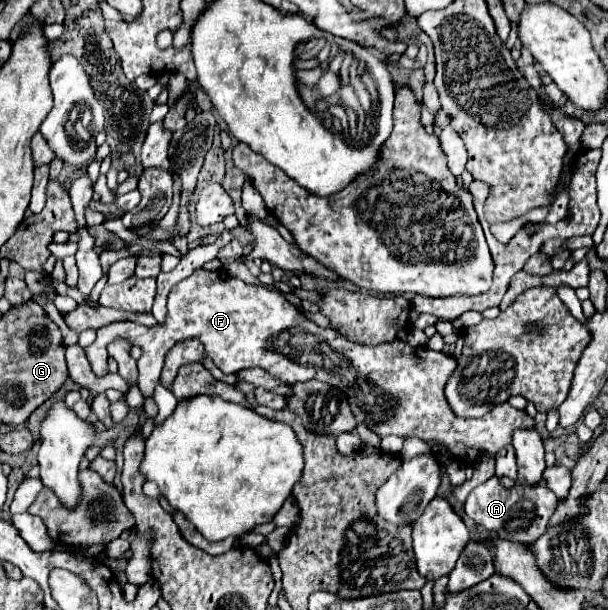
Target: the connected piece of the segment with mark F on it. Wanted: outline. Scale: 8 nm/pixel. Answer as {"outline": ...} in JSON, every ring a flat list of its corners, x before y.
{"outline":[[203,268,195,270,195,274,191,274,191,278,185,278,183,282,179,282,179,286,175,286,169,294,169,312,165,322,155,324,155,326,141,326,135,322,113,322,109,326,103,326,97,330,97,340,85,348,87,360,93,368,96,376,102,377,108,373,107,362,108,352,107,344,115,338,129,338,135,346,139,346,143,350,141,358,139,358,139,380,137,386,141,390,141,394,145,398,151,398,155,392,155,386,159,382,161,376,161,368,163,368,163,358,165,354,171,350,171,346,175,346,181,340,187,338,199,338,207,350,207,354,211,356,211,360,215,362,215,366,225,372,241,372,247,368,263,368,269,374,275,374,275,378,295,384,301,380,321,380,327,384,333,384,335,388,343,390,351,402,353,414,357,422,367,424,369,430,373,430,377,436,417,436,421,440,437,440,441,444,447,446,447,450,451,452,451,456,461,462,461,464,473,464,481,454,497,454,503,446,511,444,511,434,515,428,533,428,535,420,531,416,527,416,527,412,511,408,509,402,503,402,499,406,495,406,491,412,487,412,483,418,459,418,453,414,453,410,449,408,445,394,443,394,443,386,447,382,447,378,451,376,451,370,455,370,455,358,453,356,445,356,443,352,433,352,427,346,409,346,401,340,393,340,393,342,383,342,377,346,363,346,359,342,351,342,345,336,341,336,335,330,325,330,321,326,317,326,315,322,311,322,309,318,305,318,291,302,287,302,287,298,279,292,279,290,269,290,261,284,247,284,243,280,237,280,229,274,225,274,225,270,217,270,217,272,207,272]]}

